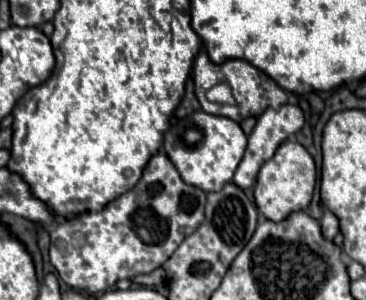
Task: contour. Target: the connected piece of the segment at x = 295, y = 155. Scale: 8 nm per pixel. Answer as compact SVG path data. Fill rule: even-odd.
M287 140L279 146L275 156L261 166L257 184L255 184L255 194L253 194L255 204L267 220L281 222L289 218L293 212L307 210L313 198L315 180L317 180L317 168L315 168L315 160L311 158L311 154L299 142Z

